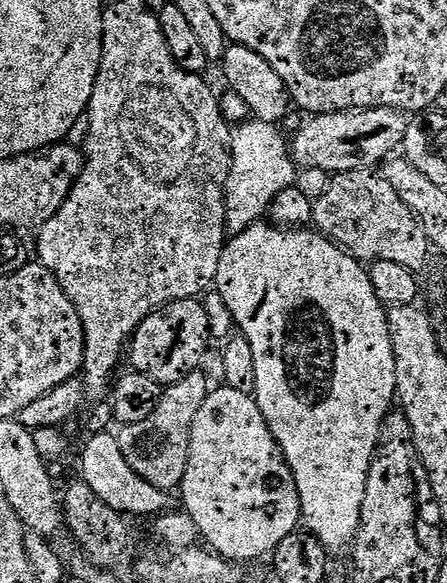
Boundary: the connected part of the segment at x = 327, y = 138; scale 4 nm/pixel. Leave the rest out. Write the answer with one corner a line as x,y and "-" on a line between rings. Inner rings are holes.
365,107
355,111
326,111
313,114
309,119
312,120
302,124
300,132
296,136
291,136
292,159
296,162
297,168
309,167
312,171
328,171
327,173
379,168
395,152
392,150
395,147
397,150
403,144
404,135
407,133
409,125
405,112
396,111
392,107

